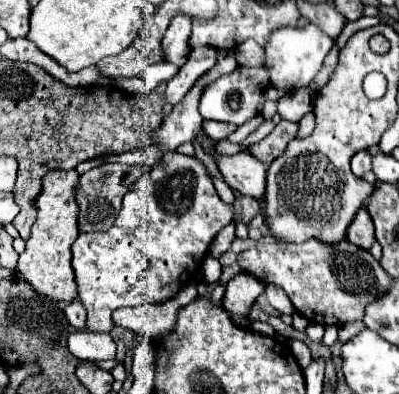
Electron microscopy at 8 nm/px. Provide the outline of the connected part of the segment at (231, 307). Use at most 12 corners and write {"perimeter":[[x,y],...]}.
{"perimeter":[[242,272],[226,287],[224,312],[250,326],[250,310],[263,285]]}

